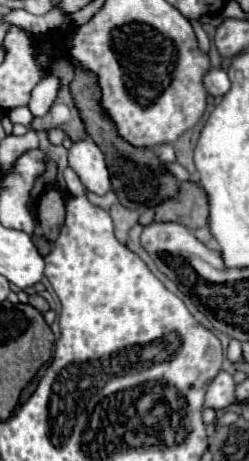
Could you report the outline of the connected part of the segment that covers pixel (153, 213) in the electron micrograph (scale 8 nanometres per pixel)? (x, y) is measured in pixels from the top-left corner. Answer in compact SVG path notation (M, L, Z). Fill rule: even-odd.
M182 183L180 197L168 199L158 207L146 209L140 215L140 225L146 227L154 221L160 223L174 221L194 231L200 227L200 223L206 223L206 215L208 215L208 207L206 207L206 193L202 191L202 187L196 183Z

